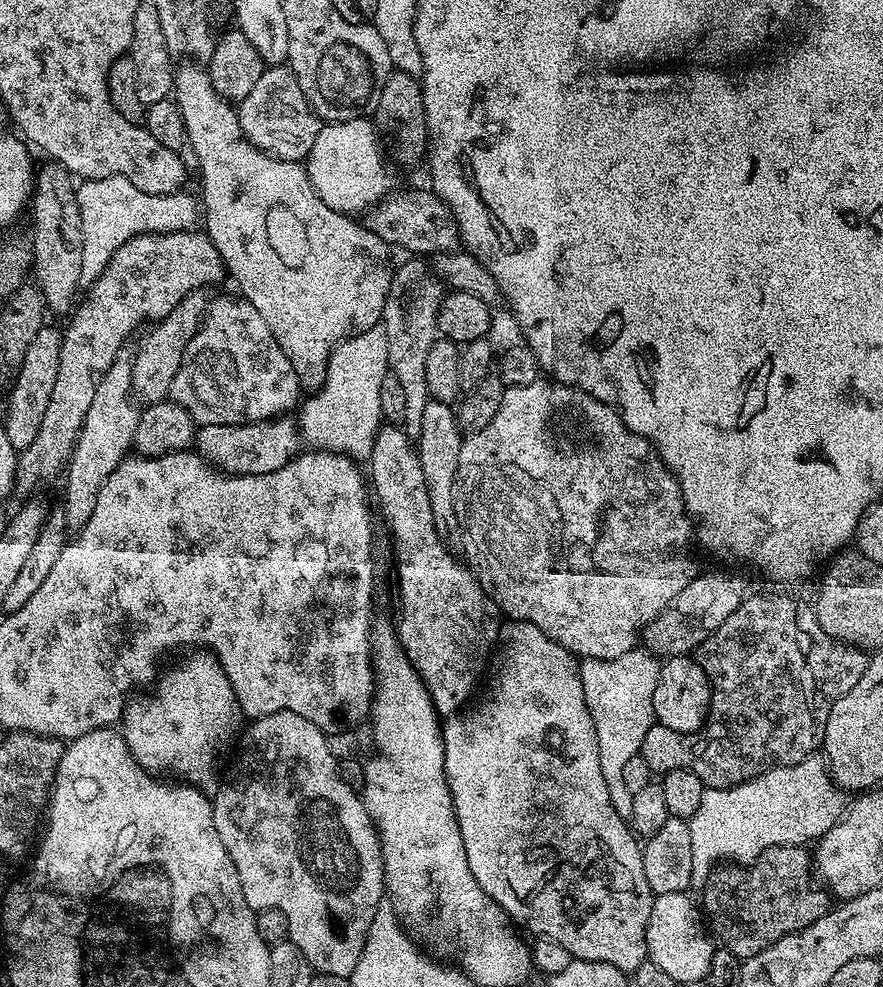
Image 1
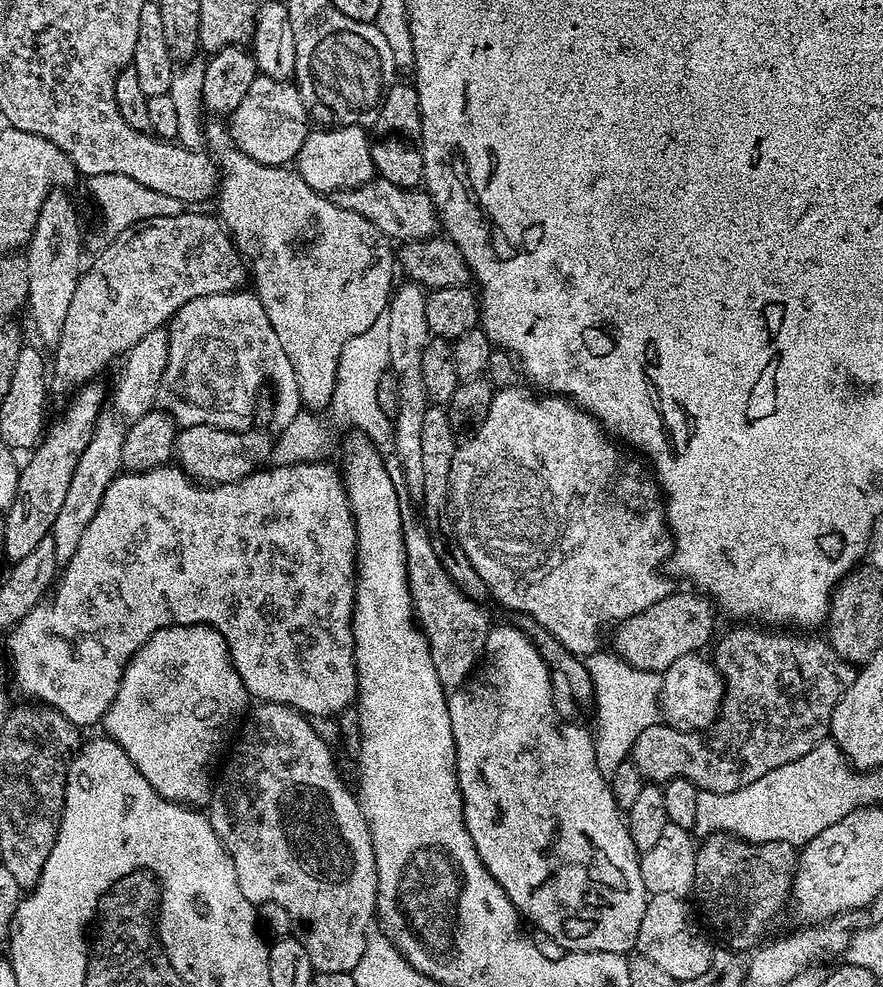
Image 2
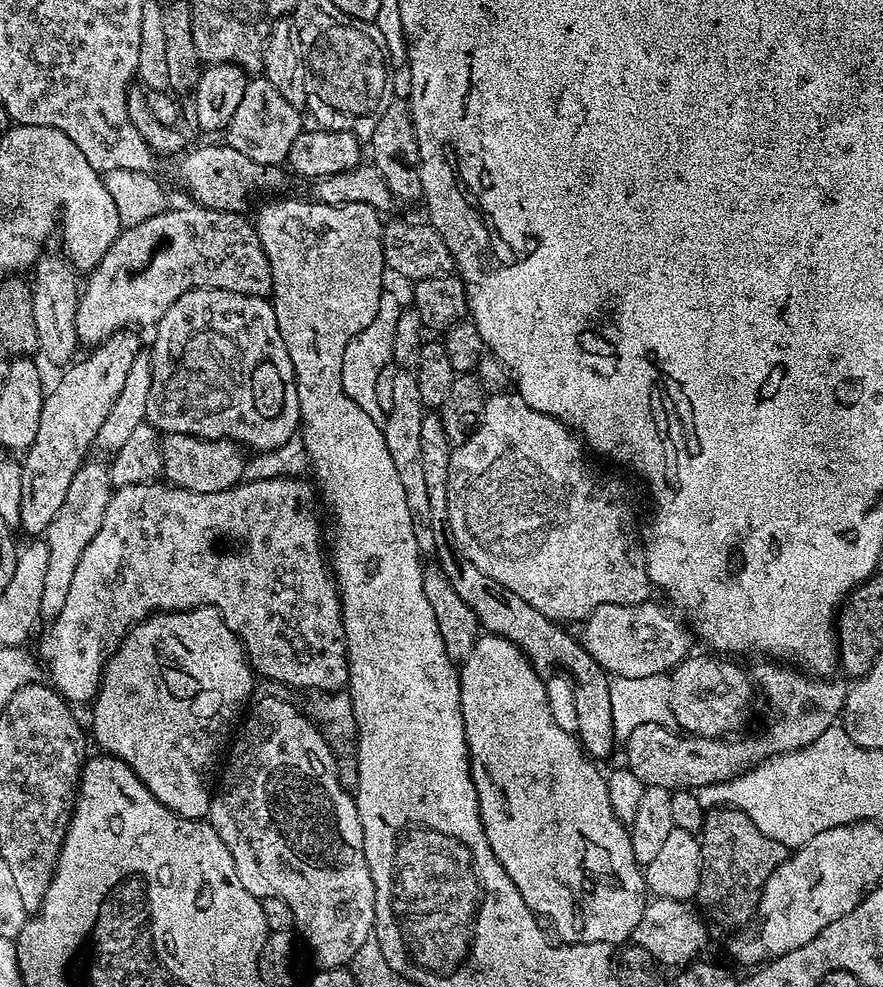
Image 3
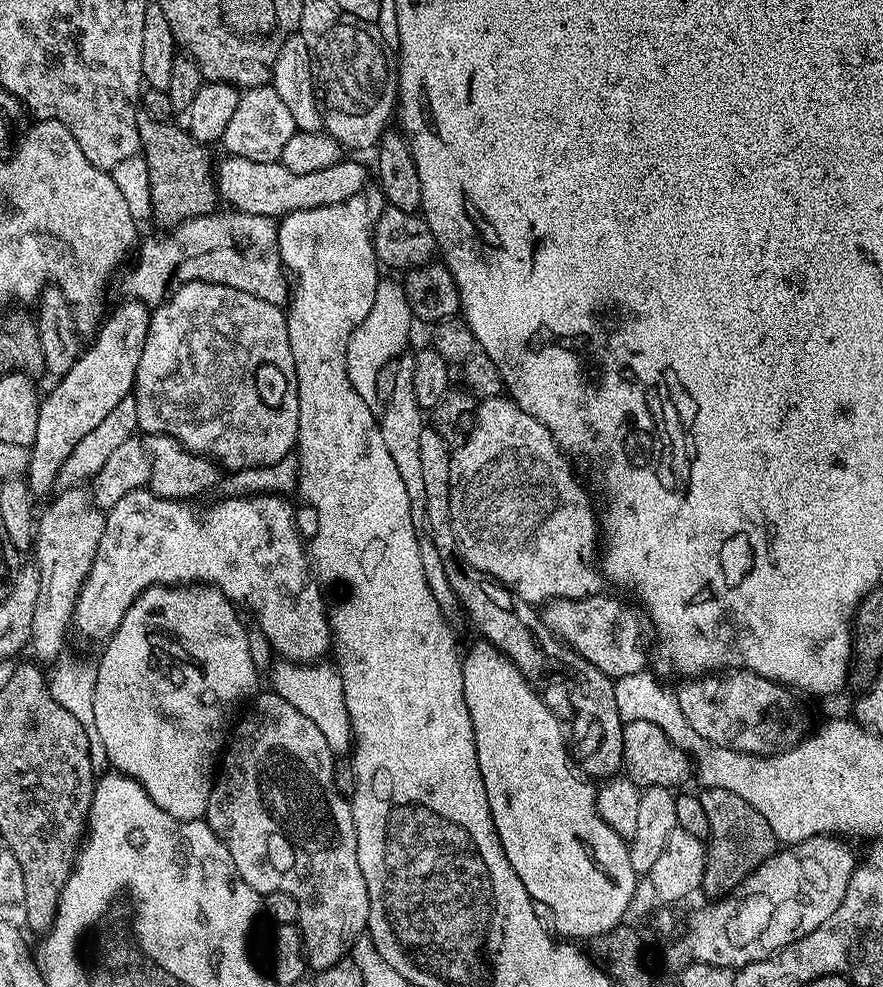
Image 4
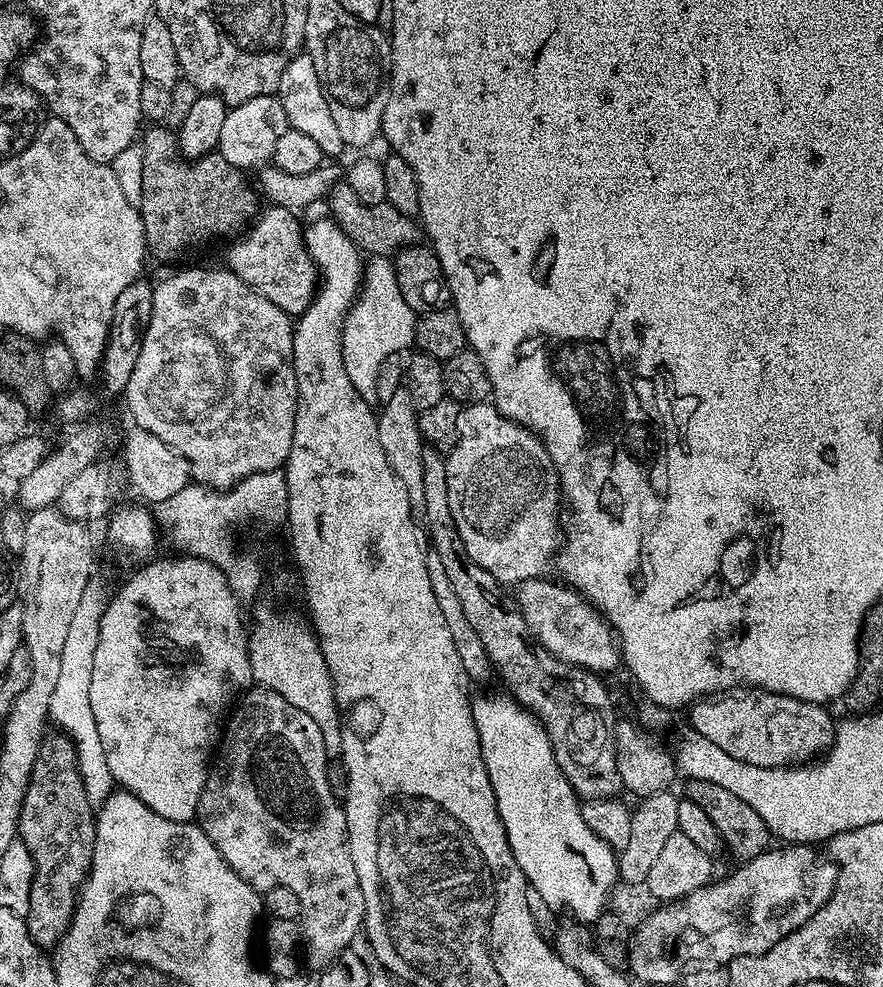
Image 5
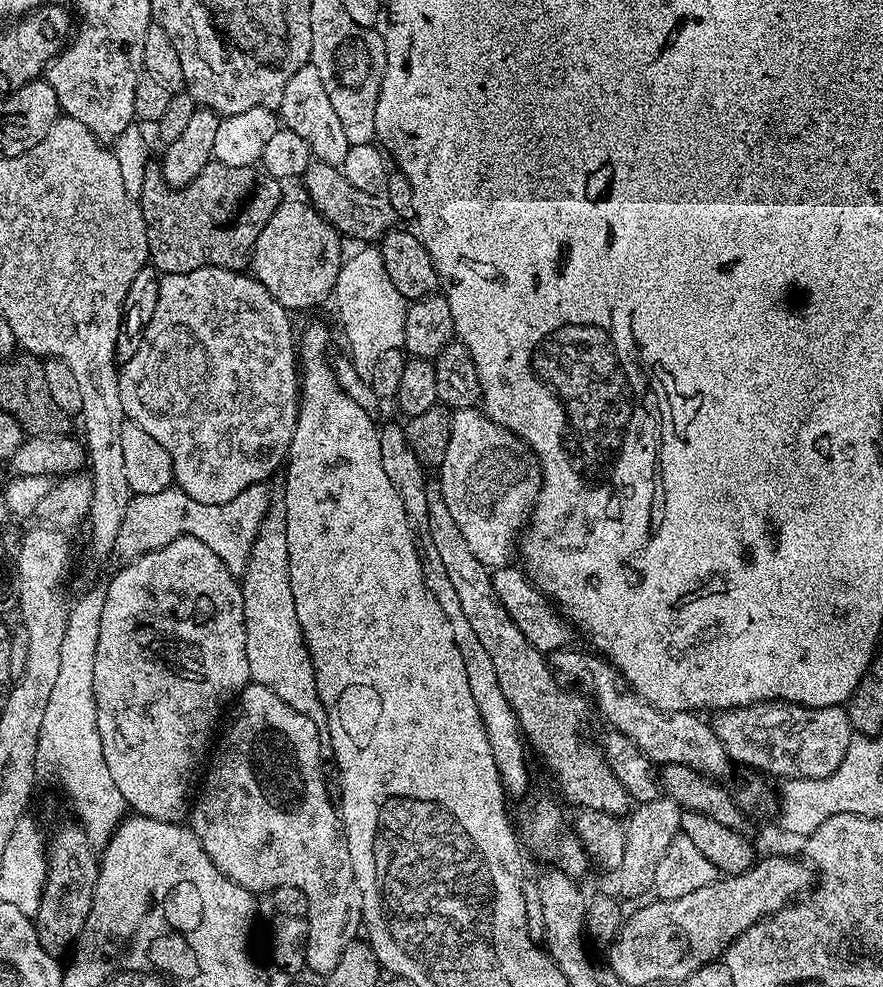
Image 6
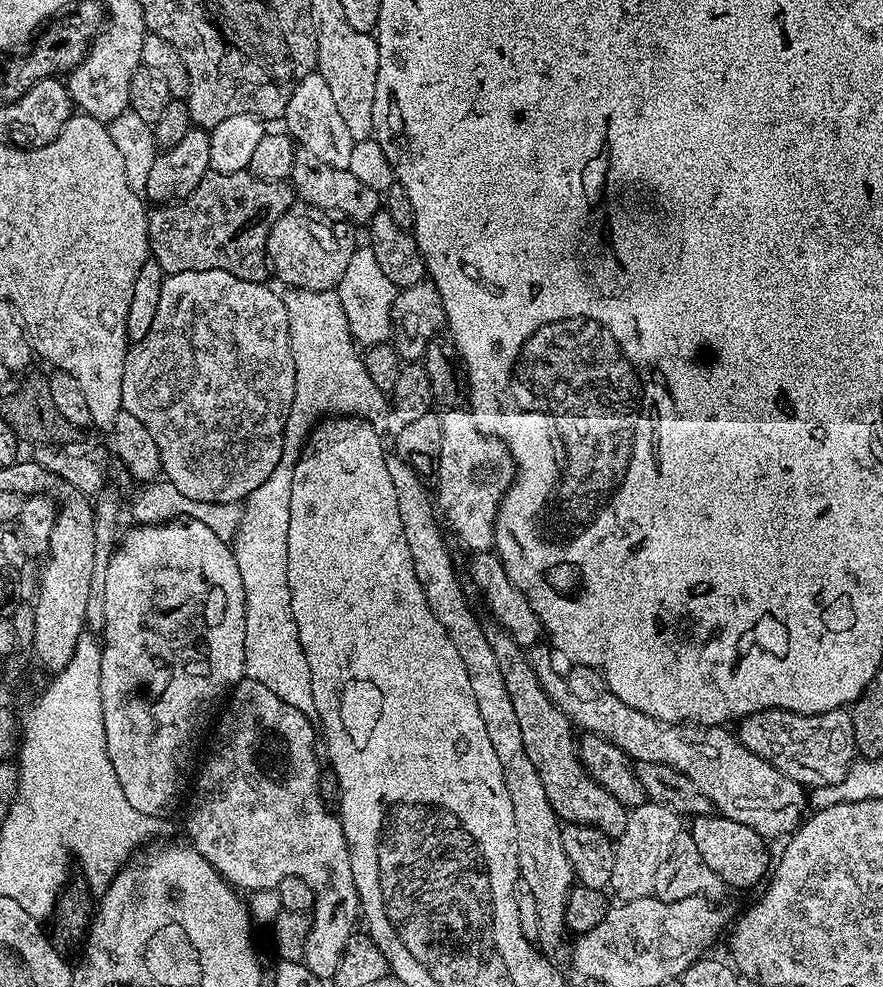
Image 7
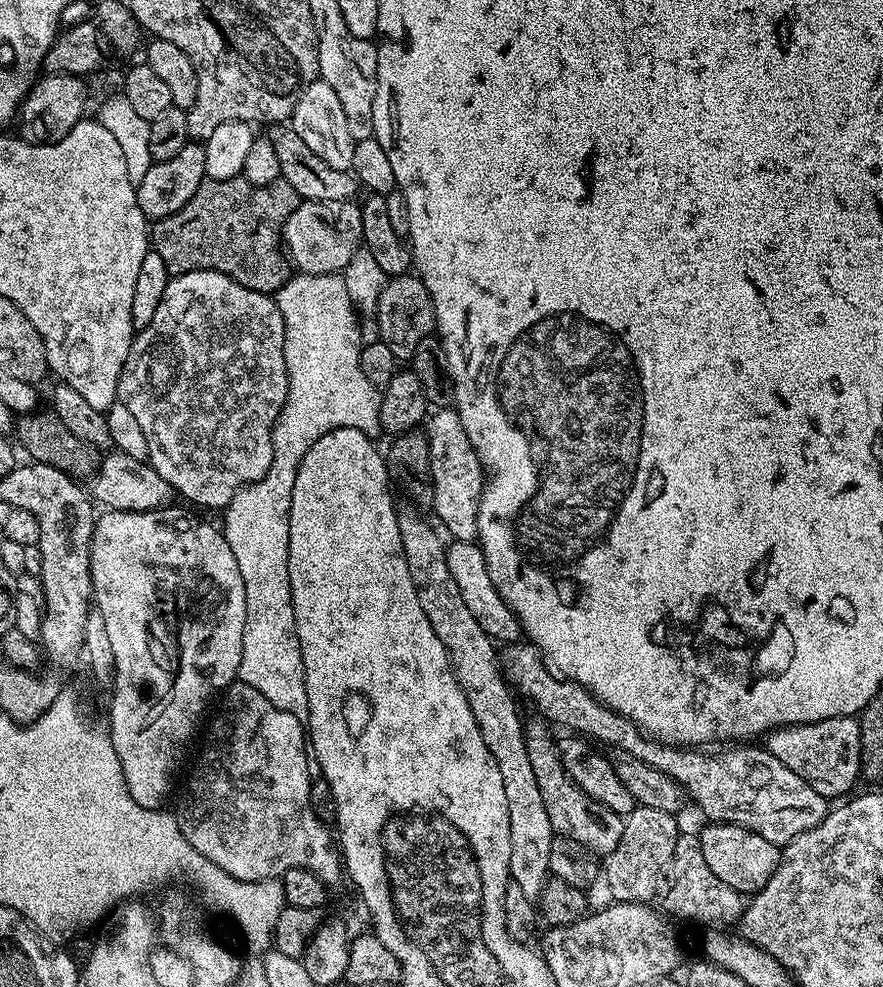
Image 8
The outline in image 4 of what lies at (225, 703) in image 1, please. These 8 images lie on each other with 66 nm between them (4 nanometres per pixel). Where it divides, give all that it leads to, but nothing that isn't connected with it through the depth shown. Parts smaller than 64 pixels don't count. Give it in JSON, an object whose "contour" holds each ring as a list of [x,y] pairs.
{"contour":[[[158,584],[154,588],[146,589],[132,603],[130,610],[126,610],[118,630],[114,630],[114,634],[108,637],[103,645],[105,648],[104,653],[100,656],[100,664],[95,665],[94,726],[98,730],[98,738],[102,742],[102,746],[106,750],[108,764],[115,771],[123,772],[130,779],[137,780],[142,786],[142,790],[146,790],[146,794],[150,794],[154,806],[166,810],[166,814],[170,814],[179,820],[203,820],[207,817],[214,773],[217,771],[218,761],[225,751],[226,741],[230,736],[230,725],[237,715],[236,707],[239,706],[240,700],[245,699],[244,701],[247,701],[257,691],[256,660],[252,657],[252,644],[248,641],[248,632],[244,629],[243,622],[236,617],[236,612],[238,613],[237,607],[232,601],[227,600],[214,586]]]}

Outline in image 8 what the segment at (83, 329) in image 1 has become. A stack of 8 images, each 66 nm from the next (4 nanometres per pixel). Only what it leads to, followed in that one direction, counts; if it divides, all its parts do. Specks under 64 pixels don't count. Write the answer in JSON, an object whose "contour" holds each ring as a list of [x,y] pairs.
{"contour":[[[355,199],[326,202],[305,200],[296,207],[294,214],[286,218],[282,233],[282,247],[297,273],[314,274],[343,273],[344,267],[362,247],[361,205]]]}

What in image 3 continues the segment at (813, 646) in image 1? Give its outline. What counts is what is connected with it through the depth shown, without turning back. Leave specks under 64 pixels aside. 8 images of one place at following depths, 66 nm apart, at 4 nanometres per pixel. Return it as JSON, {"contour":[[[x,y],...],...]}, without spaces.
{"contour":[[[784,662],[760,663],[764,664],[757,666],[754,680],[759,695],[761,692],[768,699],[768,721],[757,736],[740,734],[735,738],[720,739],[677,734],[673,729],[663,728],[660,724],[643,724],[628,736],[623,745],[628,755],[626,767],[638,774],[646,786],[662,786],[669,790],[703,790],[709,784],[722,784],[741,776],[769,756],[805,748],[814,742],[814,738],[826,734],[826,730],[841,719],[845,685],[835,684],[832,678],[813,678]]]}

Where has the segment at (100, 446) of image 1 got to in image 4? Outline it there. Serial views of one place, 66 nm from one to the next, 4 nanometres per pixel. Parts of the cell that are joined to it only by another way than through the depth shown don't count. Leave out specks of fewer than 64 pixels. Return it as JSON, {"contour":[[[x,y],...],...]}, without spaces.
{"contour":[[[80,486],[63,489],[60,497],[41,516],[39,513],[34,524],[34,563],[40,570],[40,585],[30,652],[40,662],[61,659],[60,651],[64,648],[64,638],[72,624],[76,599],[86,582],[86,574],[90,574],[98,542],[102,542],[105,513],[96,507],[93,497],[84,490]]]}

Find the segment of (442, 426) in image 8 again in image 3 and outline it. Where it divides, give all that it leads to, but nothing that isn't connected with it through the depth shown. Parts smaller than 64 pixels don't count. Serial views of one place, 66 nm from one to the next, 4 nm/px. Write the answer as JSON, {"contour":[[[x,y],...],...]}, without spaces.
{"contour":[[[505,390],[489,395],[484,401],[484,413],[480,424],[466,438],[466,442],[455,445],[450,458],[450,478],[448,479],[448,529],[452,531],[452,537],[456,539],[456,545],[494,582],[506,586],[522,602],[530,602],[538,614],[546,614],[546,618],[557,622],[564,620],[577,620],[583,622],[598,606],[603,604],[640,604],[649,599],[650,585],[648,583],[648,571],[644,565],[644,550],[641,541],[636,541],[636,512],[632,509],[632,496],[628,488],[620,480],[603,480],[596,476],[594,469],[588,465],[584,457],[585,449],[582,441],[568,425],[553,416],[542,414],[530,406],[515,391]]]}

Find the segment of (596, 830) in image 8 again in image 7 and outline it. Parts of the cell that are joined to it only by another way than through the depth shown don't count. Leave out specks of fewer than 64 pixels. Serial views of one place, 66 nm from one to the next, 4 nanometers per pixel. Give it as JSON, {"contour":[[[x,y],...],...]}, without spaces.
{"contour":[[[495,622],[483,625],[486,642],[494,652],[494,659],[502,670],[502,682],[506,682],[506,694],[510,694],[510,702],[514,705],[514,714],[518,718],[518,730],[522,734],[522,746],[526,746],[526,758],[538,770],[538,778],[542,778],[542,787],[546,789],[546,798],[556,811],[561,821],[570,824],[589,824],[606,835],[618,838],[622,830],[626,830],[629,809],[614,798],[614,794],[606,794],[594,778],[582,766],[578,751],[578,740],[574,733],[572,721],[550,702],[550,698],[542,690],[538,678],[534,674],[525,649],[520,647],[510,634],[501,629]]]}

